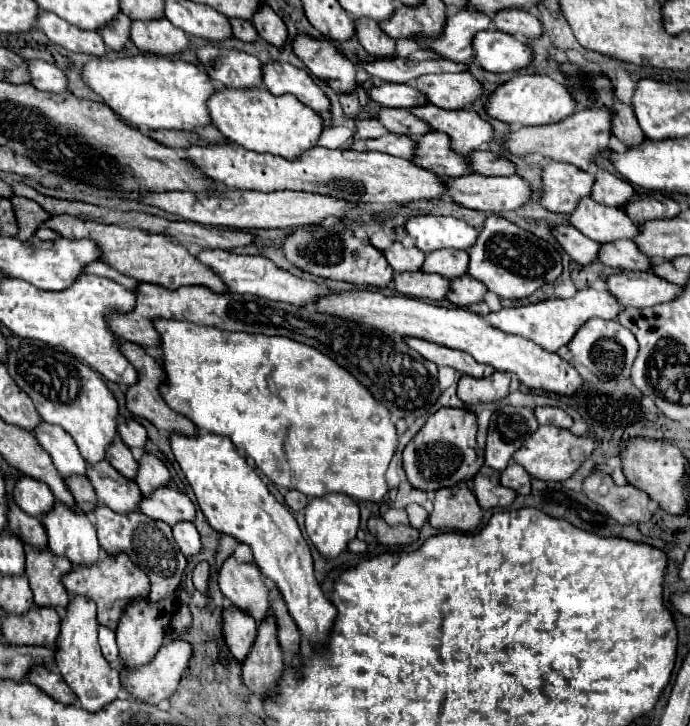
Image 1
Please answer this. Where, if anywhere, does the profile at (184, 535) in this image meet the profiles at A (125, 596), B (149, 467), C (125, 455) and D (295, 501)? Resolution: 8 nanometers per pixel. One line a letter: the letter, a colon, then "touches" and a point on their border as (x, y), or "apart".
A: apart
B: apart
C: apart
D: apart

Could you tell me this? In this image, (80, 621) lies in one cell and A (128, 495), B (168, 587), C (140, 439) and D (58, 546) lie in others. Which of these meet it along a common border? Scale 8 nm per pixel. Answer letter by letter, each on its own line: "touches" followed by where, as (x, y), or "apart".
A: apart
B: apart
C: apart
D: apart

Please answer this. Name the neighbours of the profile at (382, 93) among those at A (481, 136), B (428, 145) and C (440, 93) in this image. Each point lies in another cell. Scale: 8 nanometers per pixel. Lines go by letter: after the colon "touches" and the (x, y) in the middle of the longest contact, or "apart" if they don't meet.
A: touches (420, 106)
B: apart
C: touches (421, 91)

